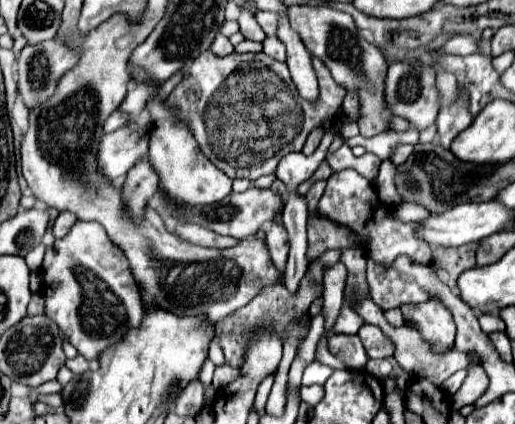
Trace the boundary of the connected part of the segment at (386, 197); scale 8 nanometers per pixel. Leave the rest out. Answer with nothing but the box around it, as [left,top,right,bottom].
[376,160,402,206]

